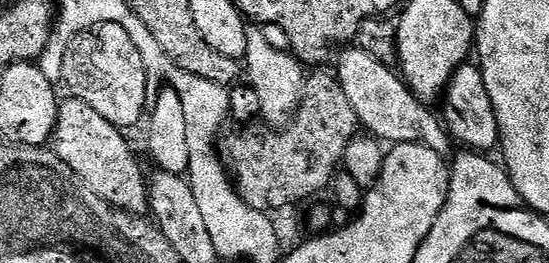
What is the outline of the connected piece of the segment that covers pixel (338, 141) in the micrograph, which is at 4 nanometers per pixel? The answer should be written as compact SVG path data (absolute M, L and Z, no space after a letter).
M331 73L315 76L312 74L307 81L307 93L303 104L295 120L285 129L284 135L263 135L263 139L259 139L259 135L246 135L240 130L227 140L222 140L221 158L240 198L255 210L278 213L282 206L303 205L306 199L321 194L323 190L326 192L331 186L331 180L347 158L349 145L360 131L359 117L338 78Z

